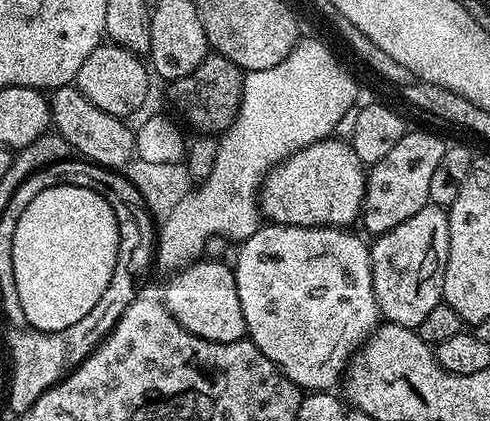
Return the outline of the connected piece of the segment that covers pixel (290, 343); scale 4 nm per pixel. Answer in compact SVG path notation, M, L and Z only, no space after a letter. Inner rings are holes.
M275 224L261 225L244 242L239 243L234 261L234 273L236 275L236 287L238 288L238 300L242 304L242 316L246 320L248 329L247 337L262 352L262 356L269 358L277 368L292 379L292 383L299 386L304 392L328 392L341 385L348 369L348 363L352 361L357 350L368 341L371 334L381 325L382 315L376 297L374 296L374 280L372 279L372 256L369 243L363 242L353 231L348 228L334 226L277 226Z

